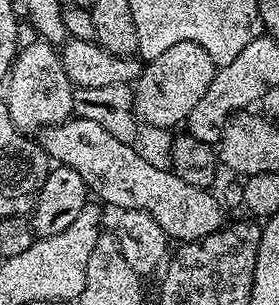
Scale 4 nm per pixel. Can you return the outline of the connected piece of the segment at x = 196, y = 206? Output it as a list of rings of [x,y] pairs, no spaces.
[[[71,116],[58,125],[50,126],[41,137],[41,148],[45,149],[51,162],[80,171],[87,190],[93,196],[95,193],[100,200],[115,205],[118,211],[142,209],[160,223],[167,238],[174,240],[175,237],[175,242],[201,241],[224,224],[222,205],[213,197],[213,192],[192,187],[169,168],[153,165],[133,149],[133,144],[117,141],[104,131],[104,127],[92,123],[92,119]]]

